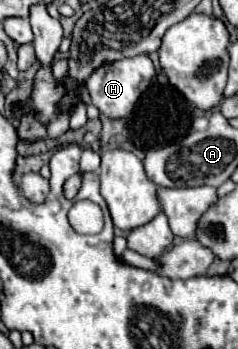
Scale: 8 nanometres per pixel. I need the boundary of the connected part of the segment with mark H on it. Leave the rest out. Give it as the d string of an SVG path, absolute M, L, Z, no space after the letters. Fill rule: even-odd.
M146 54L140 56L132 56L132 58L124 58L118 60L114 64L106 64L102 68L98 68L86 82L86 90L90 94L90 102L108 118L116 120L116 118L128 118L136 106L136 102L140 100L142 92L152 84L156 76L154 64Z

